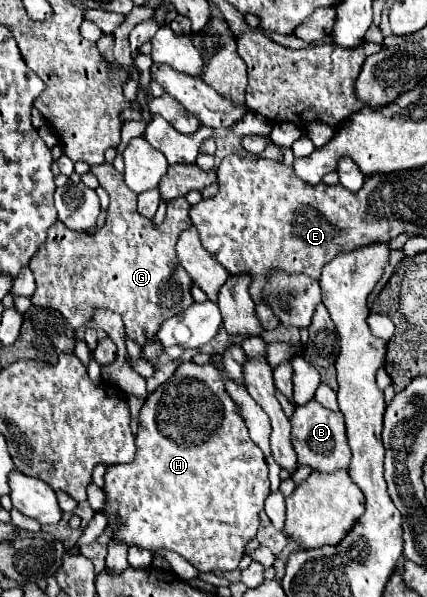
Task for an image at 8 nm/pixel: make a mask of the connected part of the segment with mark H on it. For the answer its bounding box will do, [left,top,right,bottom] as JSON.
[106,362,270,572]

